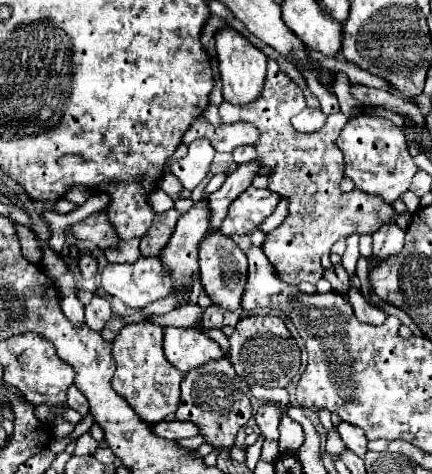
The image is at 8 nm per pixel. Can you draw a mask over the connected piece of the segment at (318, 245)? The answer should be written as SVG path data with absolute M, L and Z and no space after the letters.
M268 57L268 73L266 83L256 101L250 101L246 105L230 105L222 103L220 117L224 123L250 123L258 129L260 137L254 143L254 149L258 153L256 161L262 167L270 169L268 175L268 189L276 191L282 199L288 201L288 217L280 227L270 231L266 235L266 241L262 245L264 255L274 265L278 277L286 281L288 285L298 285L302 281L318 283L322 279L322 265L320 257L324 253L330 253L332 245L340 237L348 237L352 233L356 235L374 235L380 225L394 223L402 231L406 231L412 213L394 211L392 205L384 205L378 197L368 197L368 193L360 193L358 189L344 193L340 191L338 183L342 179L342 153L336 149L332 141L340 135L340 129L346 125L346 115L334 113L326 117L326 123L316 133L298 133L290 119L302 111L302 89L280 71L278 63Z

